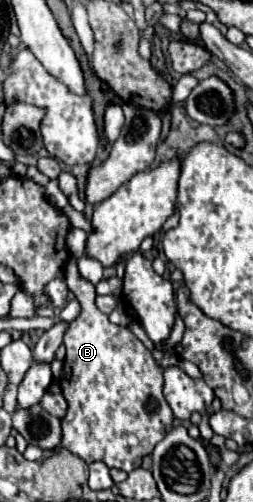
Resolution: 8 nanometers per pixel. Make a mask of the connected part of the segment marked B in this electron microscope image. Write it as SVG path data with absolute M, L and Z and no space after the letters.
M70 259L66 265L66 283L68 283L68 289L80 301L82 311L68 325L62 341L66 347L66 359L60 375L60 387L62 387L62 395L68 401L68 411L62 417L62 447L78 455L86 463L102 461L110 469L122 469L130 473L142 463L142 457L150 455L156 443L160 443L164 435L172 429L174 413L170 411L170 405L162 395L164 369L156 363L156 359L152 357L152 351L146 349L144 343L128 327L110 323L108 315L94 305L96 291L92 283L80 279L76 269L76 259Z

